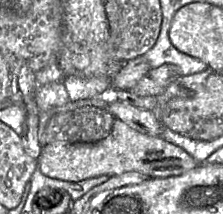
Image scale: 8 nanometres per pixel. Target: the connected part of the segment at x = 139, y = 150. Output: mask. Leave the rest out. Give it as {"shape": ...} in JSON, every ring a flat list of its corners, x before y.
{"shape":[[115,119,110,134,95,143,54,142,42,148,38,158,41,173,47,177,77,182,102,175,115,176,137,171,148,178,179,176,198,166,182,148,159,137,142,134]]}

